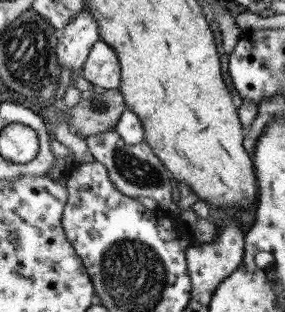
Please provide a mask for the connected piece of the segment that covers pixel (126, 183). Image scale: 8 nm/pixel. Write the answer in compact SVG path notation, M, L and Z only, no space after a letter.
M115 131L102 132L85 137L88 150L96 161L101 162L107 169L110 182L118 192L129 197L142 200L150 197L156 200L158 210L176 211L172 201L172 176L171 172L152 150L148 142L142 140L135 145L126 144L123 138Z

